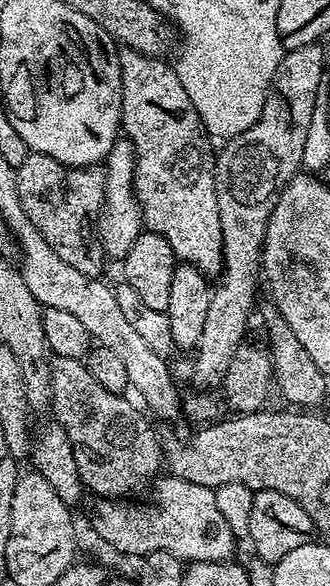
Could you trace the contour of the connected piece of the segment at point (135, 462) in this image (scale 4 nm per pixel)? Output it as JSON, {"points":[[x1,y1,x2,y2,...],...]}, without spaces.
{"points":[[56,357,51,365,50,415,54,422,62,425,74,449,74,461,78,461,78,473,85,488,96,497,128,497,124,495,130,494,139,483,159,476,162,443,160,447,151,425,140,416,141,408,136,408,124,395,102,389,102,385,94,381,87,362]]}

